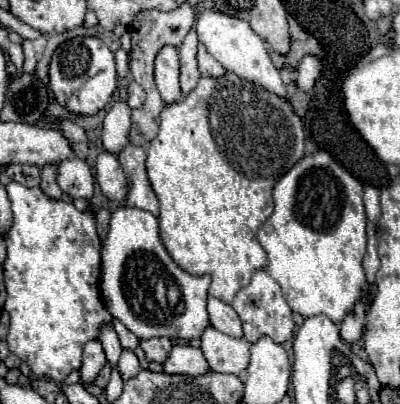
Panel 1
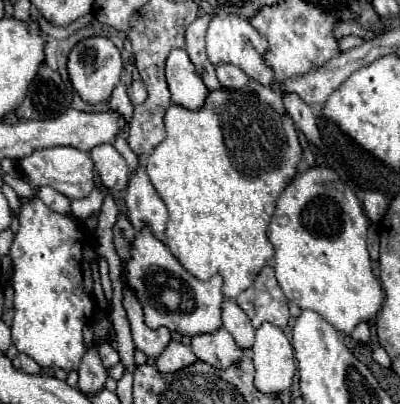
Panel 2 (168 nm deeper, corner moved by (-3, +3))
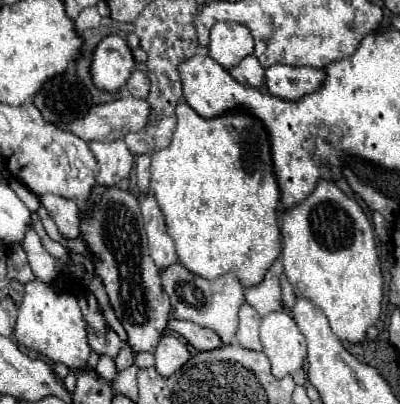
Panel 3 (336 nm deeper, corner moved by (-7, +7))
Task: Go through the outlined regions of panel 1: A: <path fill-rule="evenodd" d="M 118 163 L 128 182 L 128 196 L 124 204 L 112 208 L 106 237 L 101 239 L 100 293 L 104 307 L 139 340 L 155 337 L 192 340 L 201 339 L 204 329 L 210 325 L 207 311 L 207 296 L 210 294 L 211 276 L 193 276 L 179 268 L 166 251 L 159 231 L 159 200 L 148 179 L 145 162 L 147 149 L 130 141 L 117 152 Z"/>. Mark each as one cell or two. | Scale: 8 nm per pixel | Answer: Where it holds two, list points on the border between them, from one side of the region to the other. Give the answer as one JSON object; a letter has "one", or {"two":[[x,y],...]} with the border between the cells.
{"A":{"two":[[124,204],[146,209],[156,217]]}}

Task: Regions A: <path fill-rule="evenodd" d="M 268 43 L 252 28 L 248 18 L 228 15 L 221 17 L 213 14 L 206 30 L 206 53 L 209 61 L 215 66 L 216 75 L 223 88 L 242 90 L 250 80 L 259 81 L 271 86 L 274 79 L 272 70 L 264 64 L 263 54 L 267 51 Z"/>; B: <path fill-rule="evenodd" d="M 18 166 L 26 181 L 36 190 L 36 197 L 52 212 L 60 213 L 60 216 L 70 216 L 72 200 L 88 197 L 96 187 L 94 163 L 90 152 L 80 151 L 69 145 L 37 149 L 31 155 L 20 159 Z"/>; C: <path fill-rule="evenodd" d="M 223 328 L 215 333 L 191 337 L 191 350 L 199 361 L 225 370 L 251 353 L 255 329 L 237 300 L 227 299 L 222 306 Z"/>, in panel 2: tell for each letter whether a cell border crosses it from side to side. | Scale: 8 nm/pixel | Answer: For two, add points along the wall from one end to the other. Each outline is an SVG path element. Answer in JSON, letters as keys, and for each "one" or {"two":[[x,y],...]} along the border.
{"A":{"two":[[215,66],[219,63],[235,64],[250,79]]},"B":{"two":[[36,190],[40,186],[51,186],[71,200]]},"C":{"two":[[223,327],[233,340],[246,353]]}}

